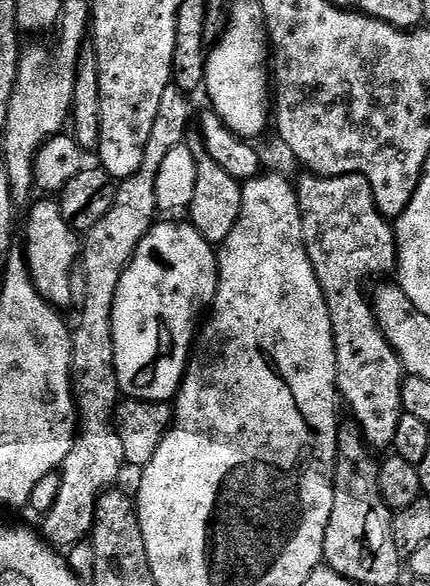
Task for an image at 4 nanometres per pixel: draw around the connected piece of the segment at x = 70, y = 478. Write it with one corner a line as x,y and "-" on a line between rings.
129,176
117,188
120,189
116,192
116,205
109,210
108,216
101,218
100,228
92,232
92,241
82,248
84,317
72,332
72,391
79,420
78,439
70,454
66,454
59,473
58,498
50,511
42,516
44,539
60,550
91,537
98,502
115,485
112,483
119,478
120,471
126,468
122,438
116,433
114,423
122,393
114,362
112,307
116,304
122,274
128,269
140,239
157,219
158,209
152,184
144,184
144,180
133,180

